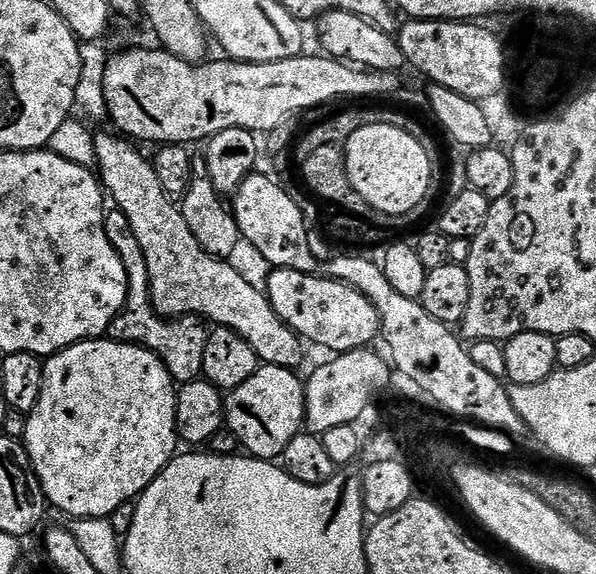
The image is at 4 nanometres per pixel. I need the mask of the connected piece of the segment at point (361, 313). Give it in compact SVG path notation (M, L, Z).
M277 267L269 272L266 294L270 305L274 313L282 317L285 325L296 332L301 340L309 344L317 343L332 351L328 353L368 349L373 346L375 339L377 342L380 335L378 309L374 309L374 305L370 305L370 301L358 293L358 289L320 273L307 275L285 267Z

